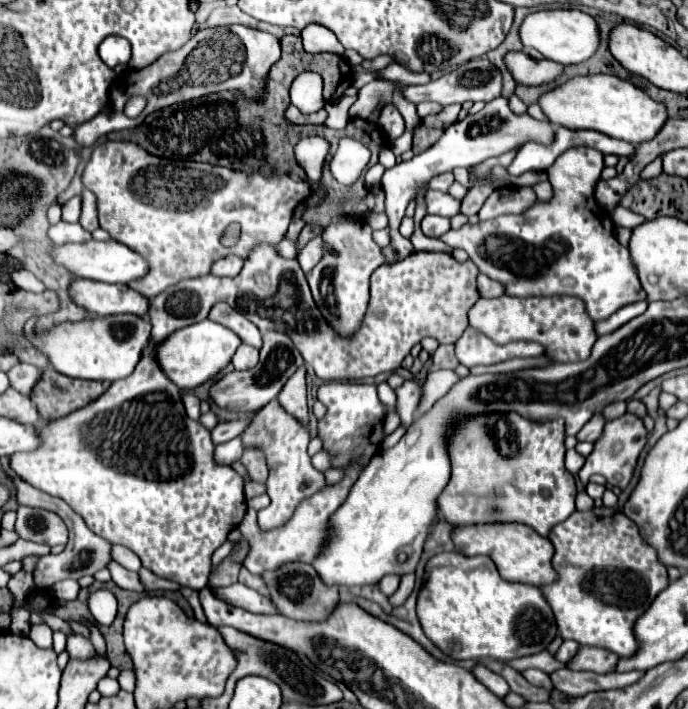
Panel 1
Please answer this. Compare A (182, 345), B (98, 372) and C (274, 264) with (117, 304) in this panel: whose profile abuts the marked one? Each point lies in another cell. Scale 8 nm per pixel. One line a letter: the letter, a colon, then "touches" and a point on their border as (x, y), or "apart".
A: apart
B: touches (122, 313)
C: touches (148, 308)

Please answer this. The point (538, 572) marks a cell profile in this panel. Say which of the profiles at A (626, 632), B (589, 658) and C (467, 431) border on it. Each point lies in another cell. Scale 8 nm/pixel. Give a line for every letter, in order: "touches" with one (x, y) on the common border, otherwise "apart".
A: touches (552, 564)
B: apart
C: touches (505, 523)

